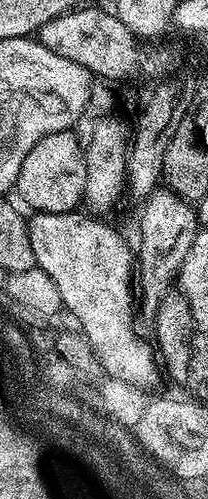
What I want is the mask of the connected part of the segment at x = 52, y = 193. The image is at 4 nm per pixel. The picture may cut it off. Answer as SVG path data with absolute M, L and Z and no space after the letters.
M67 130L48 134L28 150L28 158L24 158L24 166L20 166L16 193L34 212L72 212L86 196L86 154L83 141L74 137L73 131Z

